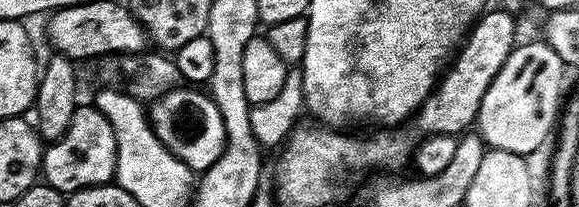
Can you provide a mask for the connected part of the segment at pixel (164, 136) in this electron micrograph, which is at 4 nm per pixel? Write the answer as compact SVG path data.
M195 86L177 87L154 101L149 108L149 123L162 144L195 174L202 174L213 166L226 147L221 111L206 91Z

